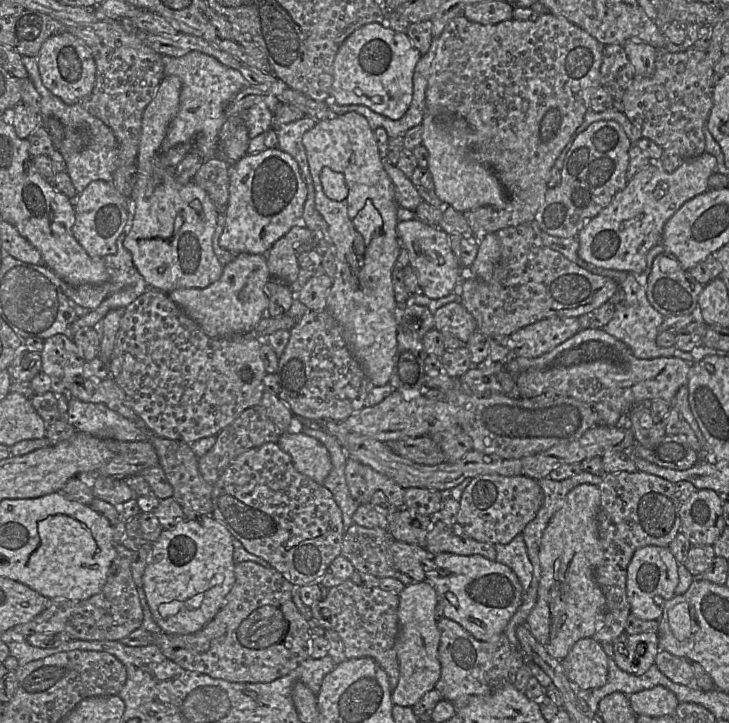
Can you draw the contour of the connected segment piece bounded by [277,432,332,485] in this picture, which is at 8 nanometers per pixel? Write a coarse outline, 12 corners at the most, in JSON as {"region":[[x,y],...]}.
{"region":[[303,432],[277,444],[298,472],[324,485],[332,462],[327,448]]}

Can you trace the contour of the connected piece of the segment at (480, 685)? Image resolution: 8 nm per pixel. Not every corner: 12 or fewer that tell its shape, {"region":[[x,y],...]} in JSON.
{"region":[[442,618],[441,676],[454,703],[510,683],[516,647]]}

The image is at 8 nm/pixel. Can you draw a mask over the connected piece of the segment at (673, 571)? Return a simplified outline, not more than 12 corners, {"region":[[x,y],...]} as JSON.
{"region":[[668,547],[635,551],[627,568],[631,612],[660,620],[675,596],[678,562]]}

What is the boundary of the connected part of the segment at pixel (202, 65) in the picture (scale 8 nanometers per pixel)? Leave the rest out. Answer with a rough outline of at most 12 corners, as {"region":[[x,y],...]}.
{"region":[[203,52],[162,56],[179,110],[161,152],[216,158],[225,108],[250,83]]}

